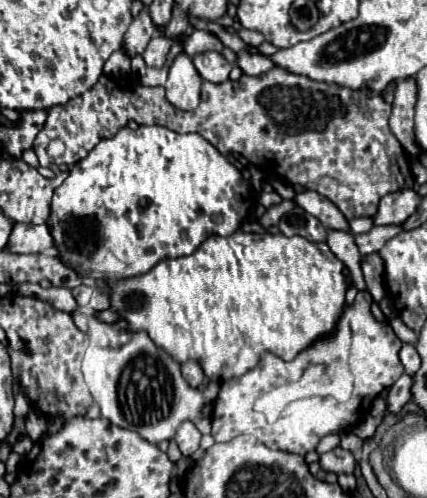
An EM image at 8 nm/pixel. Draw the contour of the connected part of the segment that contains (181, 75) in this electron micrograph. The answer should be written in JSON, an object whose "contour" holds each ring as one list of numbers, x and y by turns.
{"contour":[[185,51,179,53,169,67,169,77,165,83,169,103,181,111,193,111,199,105,201,83,203,79,197,73,191,57]]}

